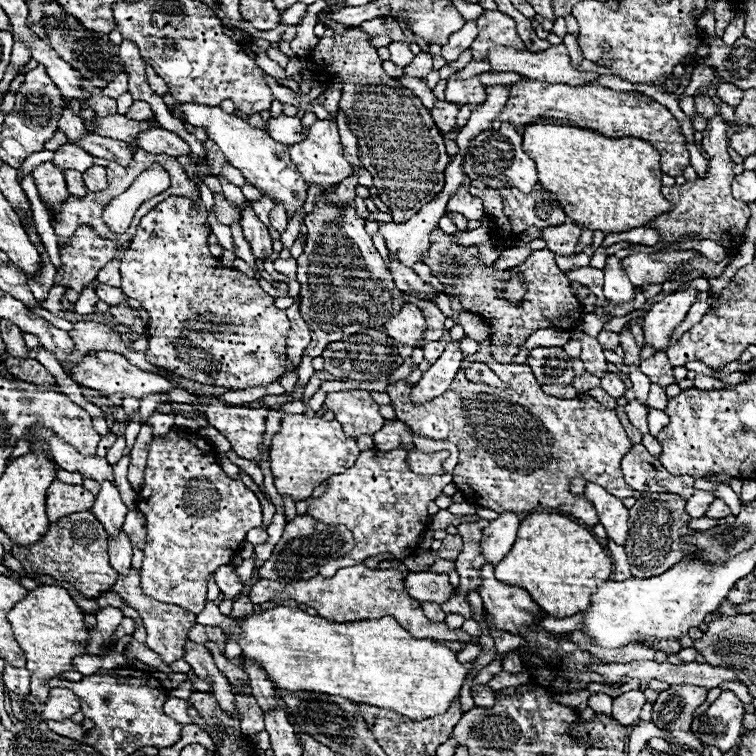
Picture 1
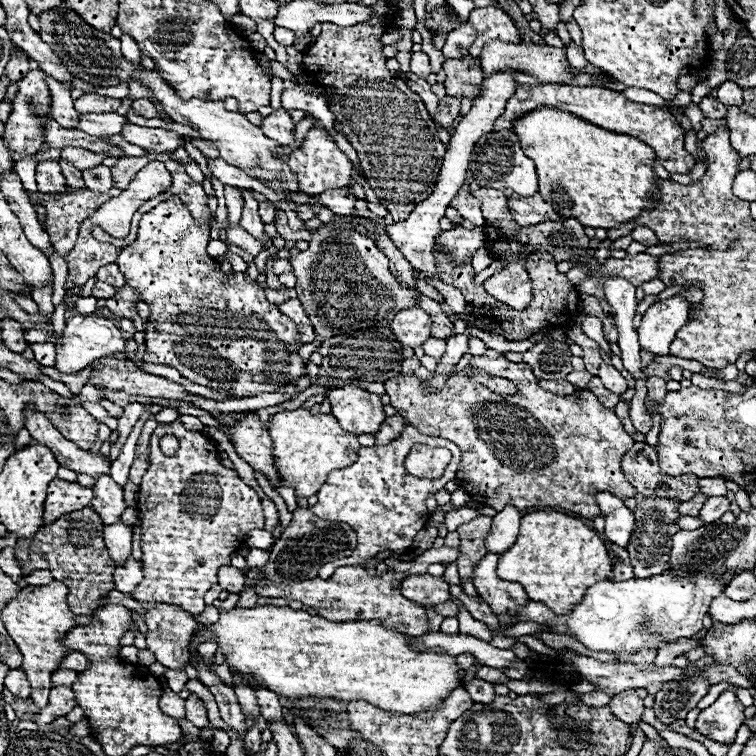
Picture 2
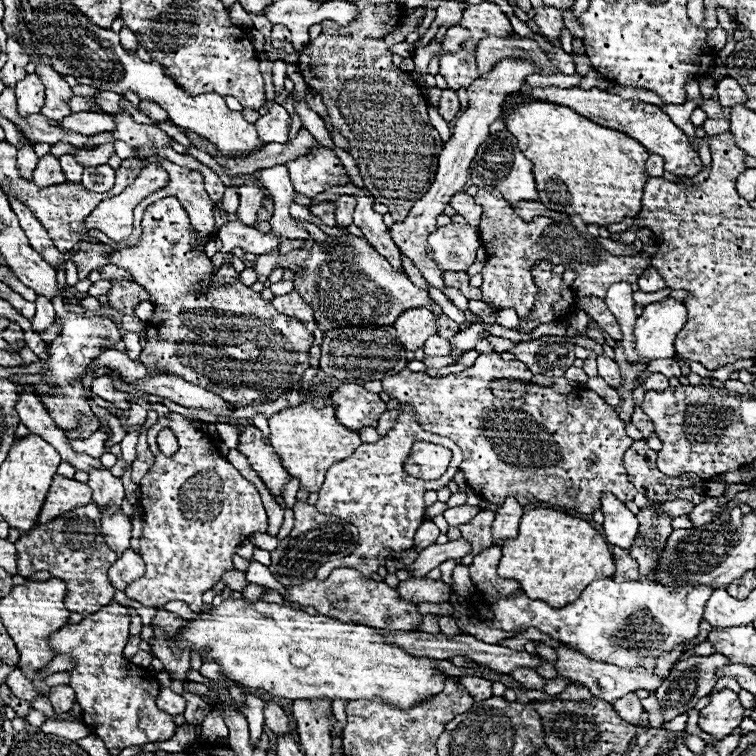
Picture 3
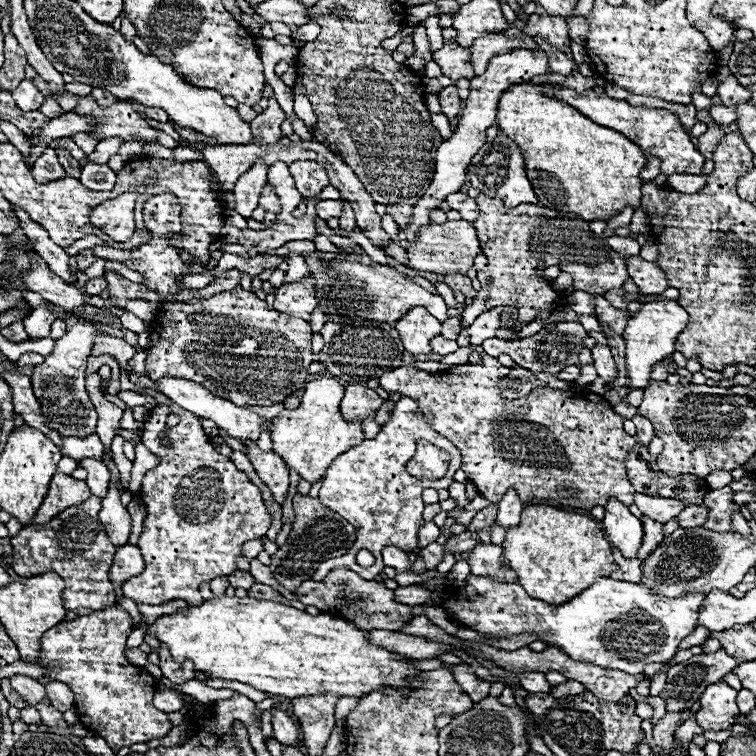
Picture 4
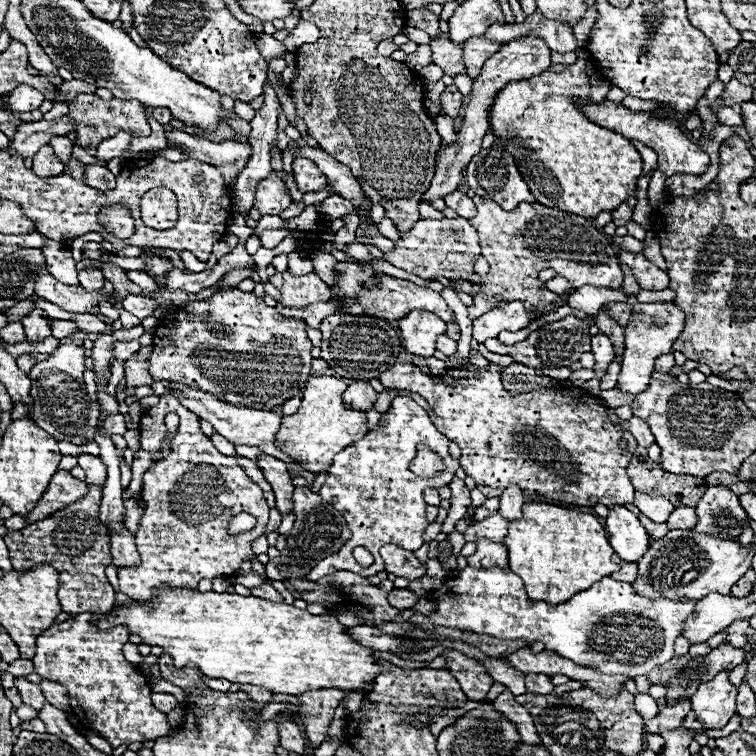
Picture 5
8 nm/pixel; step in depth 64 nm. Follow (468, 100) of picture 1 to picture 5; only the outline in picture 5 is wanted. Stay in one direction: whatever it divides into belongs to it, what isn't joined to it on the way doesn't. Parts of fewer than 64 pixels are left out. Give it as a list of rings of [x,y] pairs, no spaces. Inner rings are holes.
[[[442,34],[438,40],[430,42],[432,48],[432,62],[438,64],[444,74],[448,76],[458,76],[466,74],[466,64],[462,60],[462,46],[450,42],[446,34]]]

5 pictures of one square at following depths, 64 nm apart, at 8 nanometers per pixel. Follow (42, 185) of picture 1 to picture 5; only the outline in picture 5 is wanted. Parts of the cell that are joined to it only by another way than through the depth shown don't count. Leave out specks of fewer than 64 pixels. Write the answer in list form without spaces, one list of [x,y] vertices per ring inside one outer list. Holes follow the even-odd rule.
[[[46,144],[44,148],[40,148],[34,156],[34,164],[32,164],[32,172],[40,178],[52,178],[52,176],[60,176],[64,174],[64,164],[58,160],[58,156],[54,154],[52,146]]]

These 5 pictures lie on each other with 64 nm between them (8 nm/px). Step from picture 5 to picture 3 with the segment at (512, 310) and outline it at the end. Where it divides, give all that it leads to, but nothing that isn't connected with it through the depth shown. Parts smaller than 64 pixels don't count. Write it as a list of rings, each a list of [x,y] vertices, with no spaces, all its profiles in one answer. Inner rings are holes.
[[[472,324],[468,330],[458,332],[458,334],[450,340],[450,348],[452,348],[452,350],[450,350],[450,356],[460,356],[460,354],[472,350],[474,344],[476,344],[480,338],[488,336],[488,332],[484,330],[484,326],[486,326],[486,324]]]

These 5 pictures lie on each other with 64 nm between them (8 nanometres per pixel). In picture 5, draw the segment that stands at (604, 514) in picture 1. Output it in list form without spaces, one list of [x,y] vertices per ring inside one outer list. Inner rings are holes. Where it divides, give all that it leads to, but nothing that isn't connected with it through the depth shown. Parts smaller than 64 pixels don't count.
[[[614,504],[606,516],[608,540],[614,552],[624,562],[636,562],[648,550],[648,534],[636,514],[632,514],[626,506]]]

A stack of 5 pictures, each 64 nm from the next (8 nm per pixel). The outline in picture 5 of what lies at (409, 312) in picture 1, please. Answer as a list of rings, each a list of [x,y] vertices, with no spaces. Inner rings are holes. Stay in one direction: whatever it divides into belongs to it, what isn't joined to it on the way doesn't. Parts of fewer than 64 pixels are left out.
[[[412,310],[408,316],[398,320],[398,328],[404,338],[404,348],[410,354],[430,358],[436,352],[436,336],[444,334],[446,322],[428,310]]]

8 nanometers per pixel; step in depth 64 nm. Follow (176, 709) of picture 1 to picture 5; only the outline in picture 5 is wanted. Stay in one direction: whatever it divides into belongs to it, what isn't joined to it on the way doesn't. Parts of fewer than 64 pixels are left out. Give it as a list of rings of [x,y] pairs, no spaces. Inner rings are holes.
[[[154,692],[152,694],[152,702],[154,702],[154,706],[160,710],[160,712],[170,712],[170,710],[174,710],[176,706],[178,706],[178,702],[176,702],[176,698],[172,696],[172,694],[158,694],[158,692]]]

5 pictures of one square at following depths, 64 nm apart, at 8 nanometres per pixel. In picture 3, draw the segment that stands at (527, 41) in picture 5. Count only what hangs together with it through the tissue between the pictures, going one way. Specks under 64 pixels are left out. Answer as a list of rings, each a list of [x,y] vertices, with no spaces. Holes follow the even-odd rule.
[[[500,60],[488,74],[482,74],[470,88],[468,88],[468,108],[466,112],[462,112],[462,116],[456,120],[456,126],[452,130],[452,138],[448,142],[444,142],[444,150],[440,152],[438,158],[438,170],[436,170],[436,178],[428,190],[428,194],[420,200],[416,200],[414,208],[410,210],[408,218],[404,222],[396,222],[390,226],[390,234],[392,240],[396,242],[396,246],[402,250],[402,254],[406,258],[410,258],[414,262],[414,266],[422,272],[422,276],[436,288],[444,288],[442,282],[442,270],[436,266],[436,262],[432,260],[432,252],[430,252],[430,244],[428,244],[428,236],[438,228],[436,226],[436,218],[442,214],[444,206],[450,202],[450,198],[454,194],[458,194],[468,178],[468,168],[476,156],[476,148],[488,138],[488,128],[490,124],[502,116],[502,104],[504,98],[510,94],[520,92],[524,78],[528,74],[534,74],[536,66],[532,62],[524,62],[524,60]]]

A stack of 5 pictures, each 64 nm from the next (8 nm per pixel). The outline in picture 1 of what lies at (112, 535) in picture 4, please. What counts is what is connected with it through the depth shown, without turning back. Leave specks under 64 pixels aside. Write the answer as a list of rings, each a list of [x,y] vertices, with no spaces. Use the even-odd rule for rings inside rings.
[[[120,532],[116,538],[108,540],[108,552],[110,552],[110,566],[118,574],[130,572],[130,558],[132,558],[132,544],[124,532]]]

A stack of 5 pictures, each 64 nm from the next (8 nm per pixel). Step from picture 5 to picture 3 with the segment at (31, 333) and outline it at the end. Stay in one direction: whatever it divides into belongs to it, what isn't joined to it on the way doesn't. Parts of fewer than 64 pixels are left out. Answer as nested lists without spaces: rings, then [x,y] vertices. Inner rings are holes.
[[[36,296],[36,314],[34,314],[34,318],[30,322],[32,322],[32,328],[36,332],[46,330],[54,322],[54,308],[52,308],[50,298]]]

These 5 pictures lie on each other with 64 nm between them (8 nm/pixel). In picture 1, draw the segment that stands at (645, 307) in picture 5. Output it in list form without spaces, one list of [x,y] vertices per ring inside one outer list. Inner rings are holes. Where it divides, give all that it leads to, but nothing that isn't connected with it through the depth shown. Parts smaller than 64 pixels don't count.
[[[686,288],[656,302],[644,318],[646,344],[652,344],[656,350],[664,350],[668,346],[668,336],[686,318],[690,306],[696,302],[696,294],[696,288]]]

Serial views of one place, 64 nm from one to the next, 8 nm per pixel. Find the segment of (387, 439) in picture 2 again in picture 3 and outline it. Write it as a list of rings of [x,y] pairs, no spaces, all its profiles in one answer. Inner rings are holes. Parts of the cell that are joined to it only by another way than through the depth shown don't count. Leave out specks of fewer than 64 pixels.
[[[386,410],[382,416],[380,416],[380,420],[378,420],[378,434],[380,436],[384,436],[388,430],[392,430],[394,428],[394,424],[396,424],[396,420],[398,420],[398,416],[400,416],[400,410]]]

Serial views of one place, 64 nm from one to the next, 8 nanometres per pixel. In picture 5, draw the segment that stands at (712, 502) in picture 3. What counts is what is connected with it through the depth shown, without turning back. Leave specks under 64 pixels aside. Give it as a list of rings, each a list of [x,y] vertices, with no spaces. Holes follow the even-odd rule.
[[[678,506],[670,514],[670,518],[668,518],[666,524],[670,528],[692,528],[692,526],[696,526],[696,522],[698,522],[696,508],[692,508],[692,506]]]

